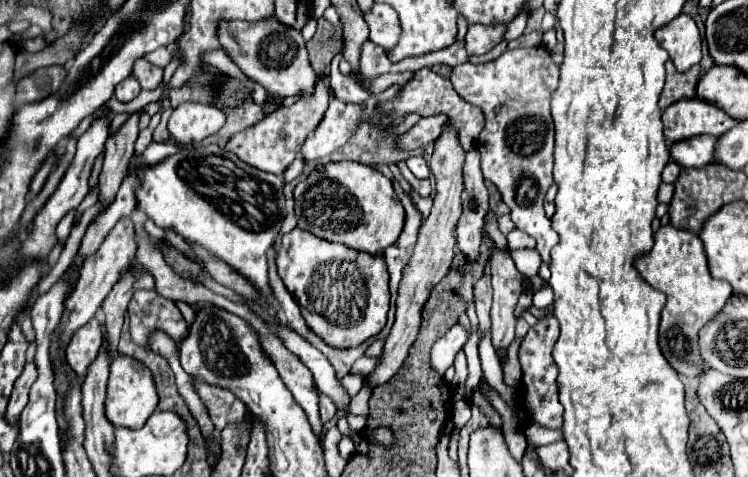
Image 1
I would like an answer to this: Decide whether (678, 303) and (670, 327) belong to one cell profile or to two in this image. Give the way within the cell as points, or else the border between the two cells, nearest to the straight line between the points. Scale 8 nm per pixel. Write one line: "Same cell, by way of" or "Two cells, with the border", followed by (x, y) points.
Same cell, by way of (675, 315)

